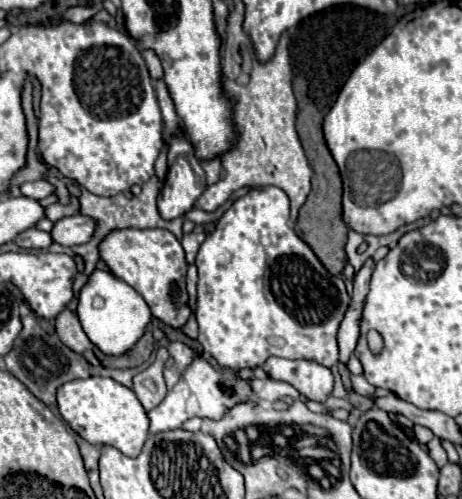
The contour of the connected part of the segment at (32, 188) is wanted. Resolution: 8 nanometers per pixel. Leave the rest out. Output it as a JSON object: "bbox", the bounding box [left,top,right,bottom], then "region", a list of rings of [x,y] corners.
{"bbox":[20,179,54,201],"region":[[[40,179],[40,181],[32,181],[32,183],[22,183],[22,185],[20,185],[20,191],[22,191],[22,195],[38,201],[38,199],[44,199],[44,197],[52,195],[54,187],[52,187],[48,181]]]}

